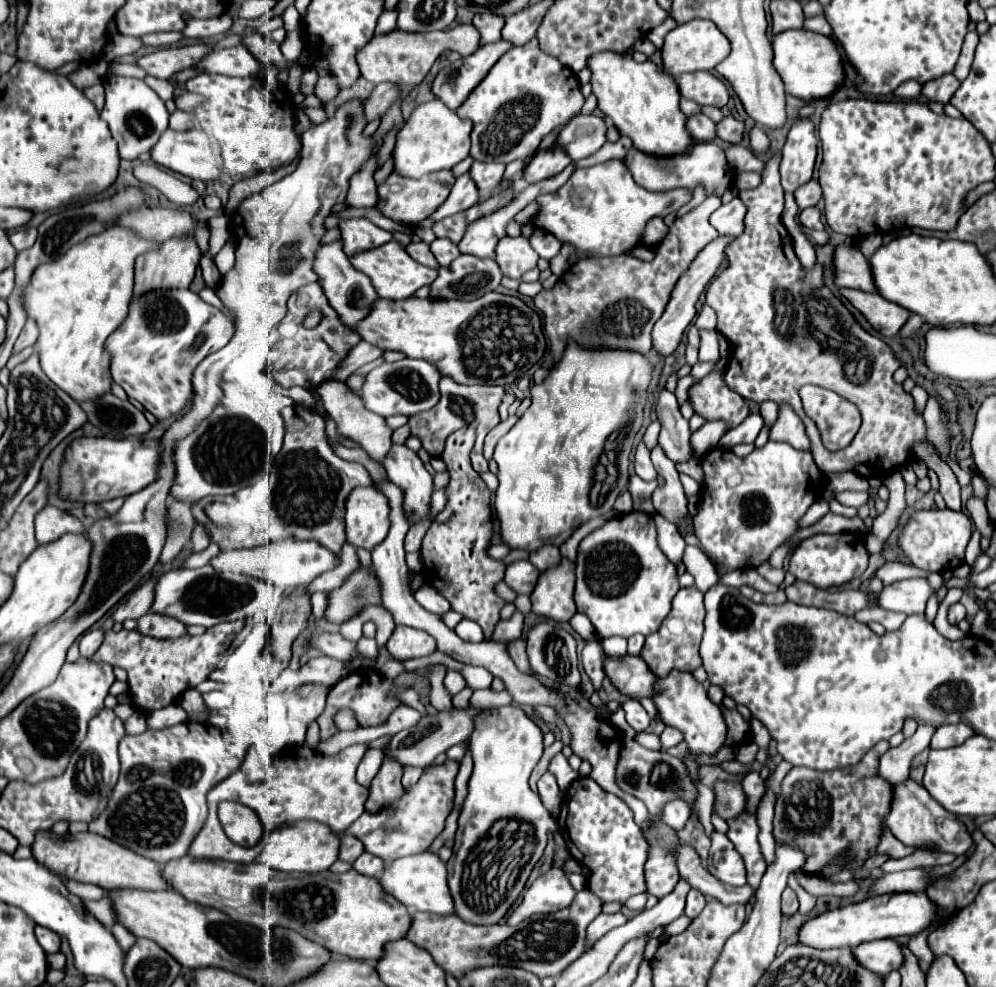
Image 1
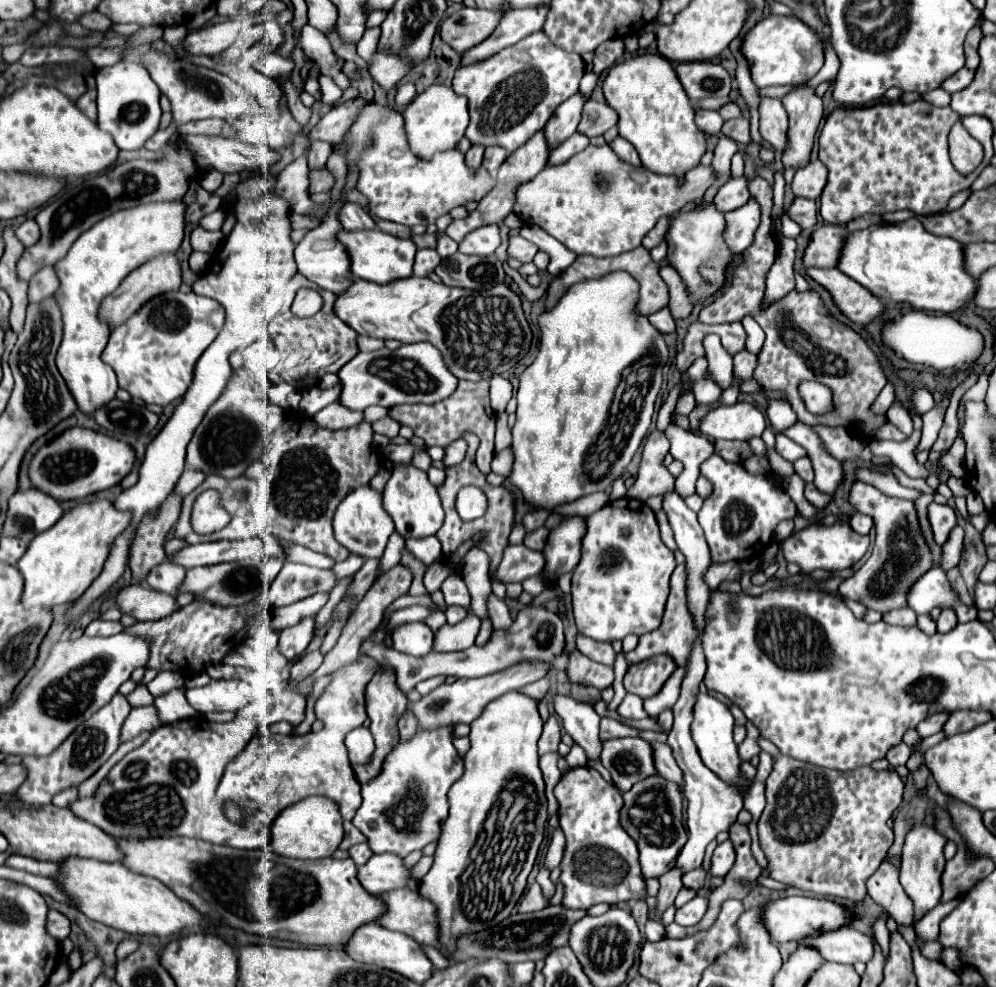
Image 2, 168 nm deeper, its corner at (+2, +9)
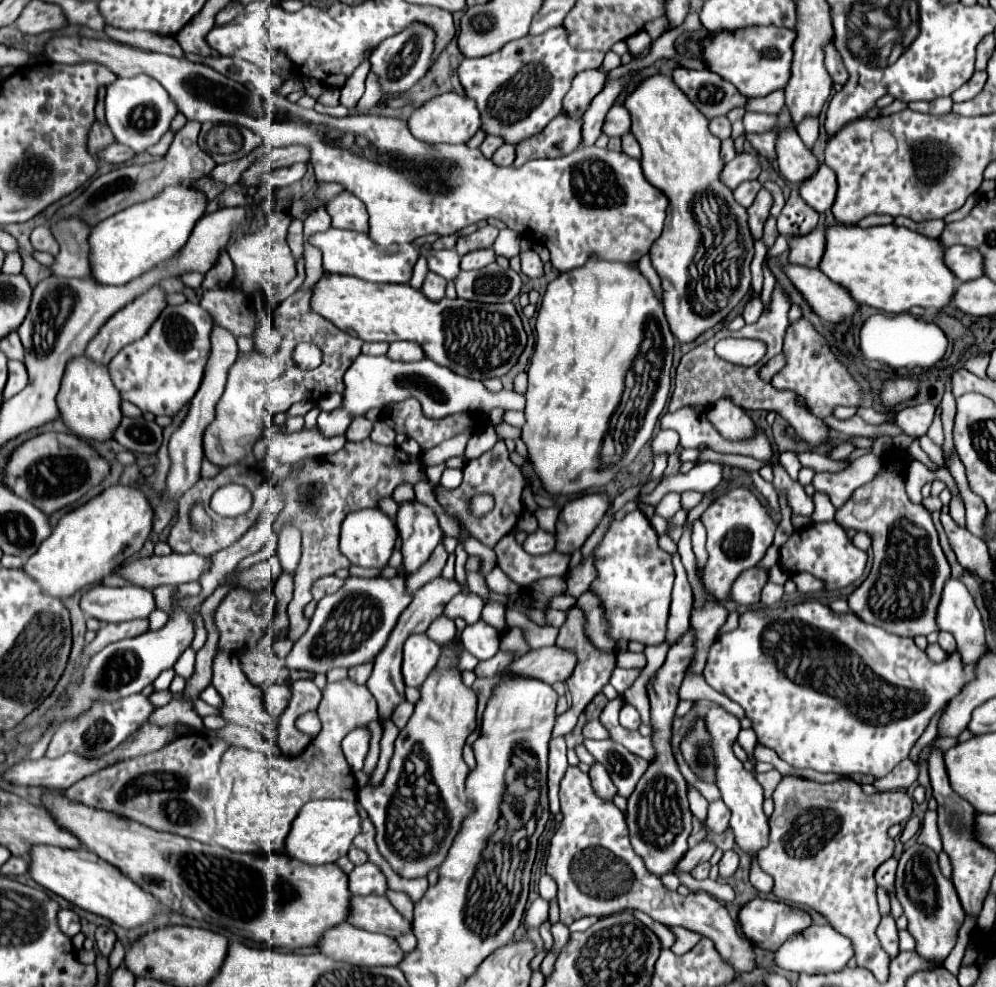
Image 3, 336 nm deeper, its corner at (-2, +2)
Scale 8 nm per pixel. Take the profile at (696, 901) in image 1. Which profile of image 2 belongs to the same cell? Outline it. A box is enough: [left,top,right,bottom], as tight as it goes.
[682,868,706,890]

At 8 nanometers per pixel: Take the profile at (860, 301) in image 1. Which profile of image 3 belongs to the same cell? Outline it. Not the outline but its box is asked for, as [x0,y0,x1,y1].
[788,265,860,323]

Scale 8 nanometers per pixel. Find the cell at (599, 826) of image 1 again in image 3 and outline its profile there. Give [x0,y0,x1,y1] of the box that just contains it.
[546,767,756,971]

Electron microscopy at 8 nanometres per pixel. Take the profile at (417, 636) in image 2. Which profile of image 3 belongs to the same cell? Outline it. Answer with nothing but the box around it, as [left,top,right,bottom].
[402,633,440,687]

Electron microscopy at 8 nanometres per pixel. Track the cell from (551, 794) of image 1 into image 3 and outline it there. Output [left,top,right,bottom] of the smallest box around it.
[548,737,568,815]

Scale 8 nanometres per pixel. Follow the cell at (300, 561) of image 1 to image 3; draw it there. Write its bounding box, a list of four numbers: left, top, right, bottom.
[118,553,212,587]

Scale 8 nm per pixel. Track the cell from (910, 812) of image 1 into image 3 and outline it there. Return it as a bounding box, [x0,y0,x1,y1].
[896,847,964,961]

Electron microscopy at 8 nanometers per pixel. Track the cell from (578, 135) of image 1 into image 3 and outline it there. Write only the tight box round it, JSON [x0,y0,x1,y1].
[602,105,630,137]

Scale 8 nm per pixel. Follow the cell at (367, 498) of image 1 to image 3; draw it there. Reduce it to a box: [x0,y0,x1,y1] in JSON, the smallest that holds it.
[340,507,398,569]

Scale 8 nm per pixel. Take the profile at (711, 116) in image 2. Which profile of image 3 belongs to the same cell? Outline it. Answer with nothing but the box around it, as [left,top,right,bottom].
[710,117,730,139]

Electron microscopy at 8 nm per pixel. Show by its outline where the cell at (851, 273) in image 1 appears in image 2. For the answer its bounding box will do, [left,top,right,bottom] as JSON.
[802,226,846,268]

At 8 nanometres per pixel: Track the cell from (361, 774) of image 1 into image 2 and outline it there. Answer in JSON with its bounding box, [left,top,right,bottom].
[346,726,374,764]

